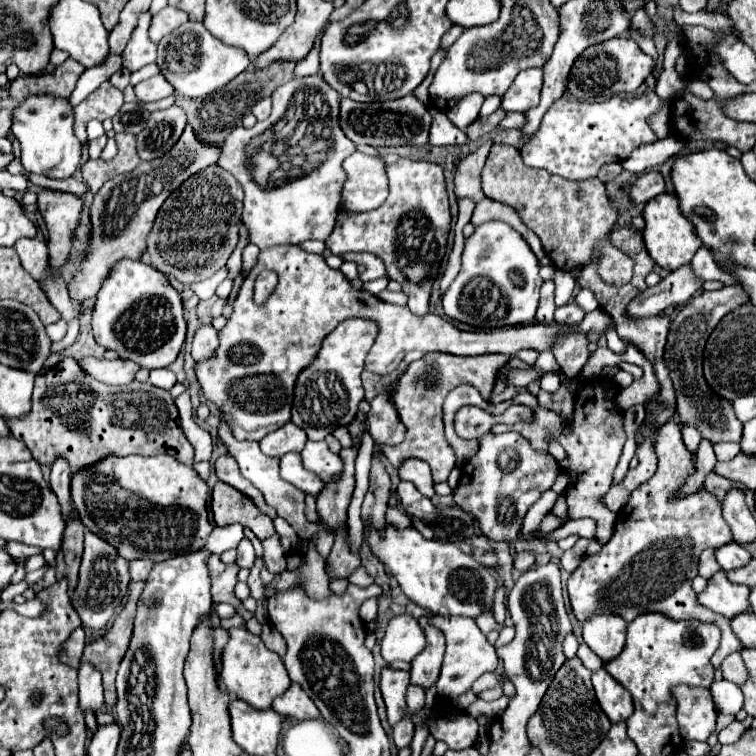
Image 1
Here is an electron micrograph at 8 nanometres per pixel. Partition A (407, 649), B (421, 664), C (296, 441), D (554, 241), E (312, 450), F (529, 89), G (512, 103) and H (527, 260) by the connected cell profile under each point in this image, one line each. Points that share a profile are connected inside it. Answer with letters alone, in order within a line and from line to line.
A
B
C
D
E
F G
H

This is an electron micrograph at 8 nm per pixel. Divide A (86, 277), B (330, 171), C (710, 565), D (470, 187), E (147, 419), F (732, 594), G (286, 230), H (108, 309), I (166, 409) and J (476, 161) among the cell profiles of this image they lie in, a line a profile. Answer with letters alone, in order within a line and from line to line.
A
B G
C
D J
E I
F
H

